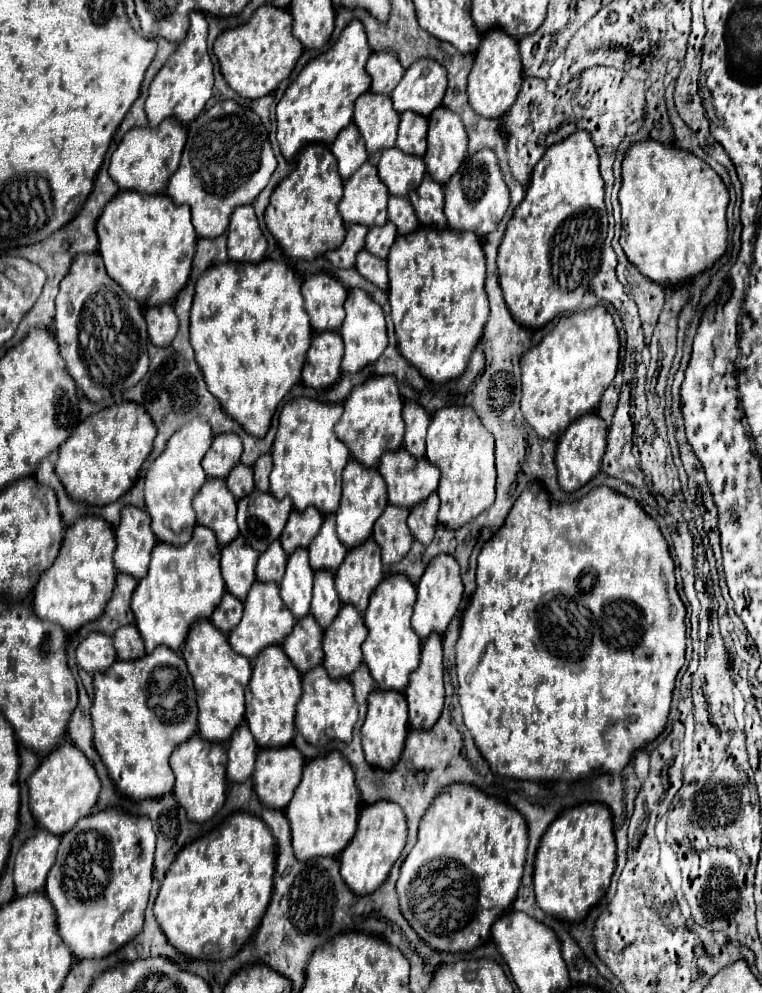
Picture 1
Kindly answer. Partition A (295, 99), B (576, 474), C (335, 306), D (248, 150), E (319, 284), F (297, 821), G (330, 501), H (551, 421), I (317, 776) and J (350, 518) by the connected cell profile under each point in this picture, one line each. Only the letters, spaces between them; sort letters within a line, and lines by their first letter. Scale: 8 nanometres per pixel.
A
B
C E
D
F I
G
H
J

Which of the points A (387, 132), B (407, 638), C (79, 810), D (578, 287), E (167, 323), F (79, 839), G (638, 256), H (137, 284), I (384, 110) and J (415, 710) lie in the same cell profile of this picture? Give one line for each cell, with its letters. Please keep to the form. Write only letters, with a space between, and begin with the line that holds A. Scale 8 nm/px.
A I
B
C
D
E
F
G
H
J

